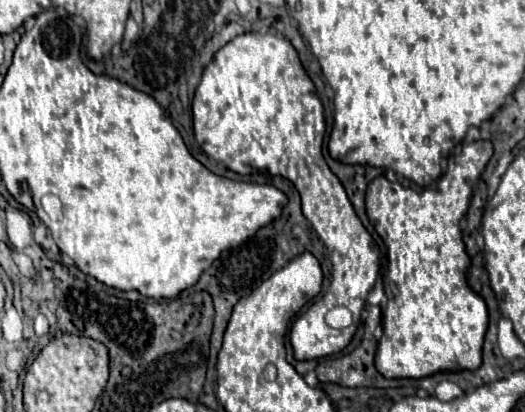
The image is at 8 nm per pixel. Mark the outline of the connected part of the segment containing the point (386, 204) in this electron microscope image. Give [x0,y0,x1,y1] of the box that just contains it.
[366,141,494,379]

